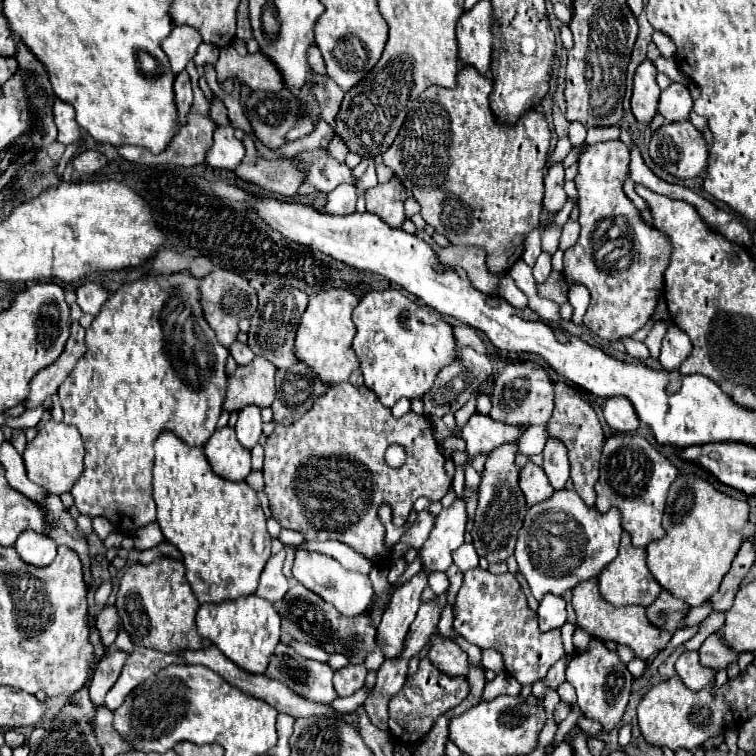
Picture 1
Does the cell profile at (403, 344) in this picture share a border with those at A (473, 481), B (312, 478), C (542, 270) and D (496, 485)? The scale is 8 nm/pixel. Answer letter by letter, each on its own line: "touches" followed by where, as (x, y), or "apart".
A: apart
B: touches (377, 396)
C: apart
D: apart

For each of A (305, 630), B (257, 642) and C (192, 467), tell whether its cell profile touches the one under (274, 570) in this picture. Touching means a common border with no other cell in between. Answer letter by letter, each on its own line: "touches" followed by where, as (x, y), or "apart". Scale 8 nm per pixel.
A: touches (283, 595)
B: touches (264, 598)
C: touches (260, 574)

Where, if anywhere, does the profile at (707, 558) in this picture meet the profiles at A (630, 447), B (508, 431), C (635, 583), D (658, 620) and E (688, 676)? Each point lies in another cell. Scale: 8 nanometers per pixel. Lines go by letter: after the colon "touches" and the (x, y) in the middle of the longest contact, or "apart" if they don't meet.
A: touches (663, 513)
B: apart
C: touches (651, 571)
D: touches (678, 596)
E: apart

